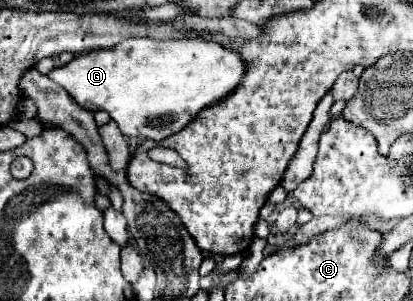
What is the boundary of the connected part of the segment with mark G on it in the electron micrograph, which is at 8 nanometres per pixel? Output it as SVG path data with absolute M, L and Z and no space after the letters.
M127 38L109 50L87 52L73 58L69 64L53 68L49 78L61 84L69 96L85 110L105 110L125 136L143 136L163 140L185 128L199 110L223 100L233 92L245 74L245 62L239 54L223 48L221 44L189 38L189 40L153 40L153 38Z

